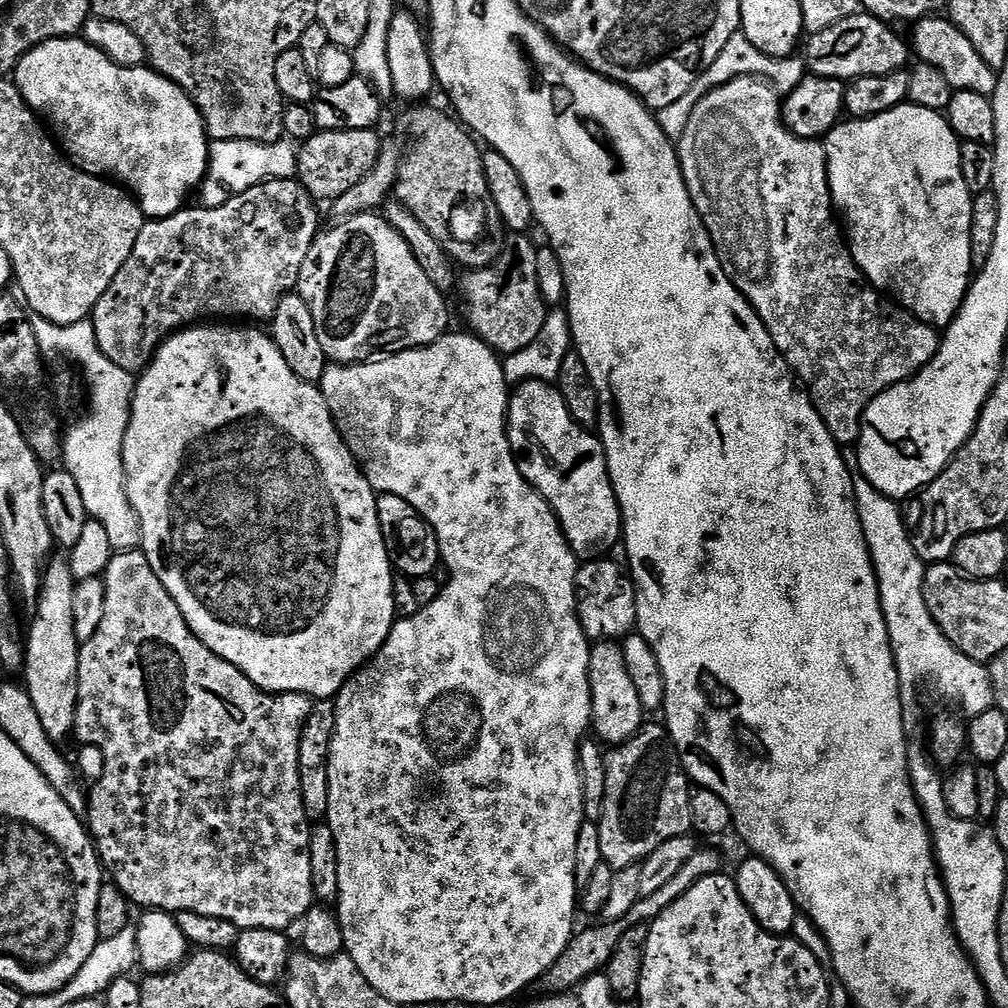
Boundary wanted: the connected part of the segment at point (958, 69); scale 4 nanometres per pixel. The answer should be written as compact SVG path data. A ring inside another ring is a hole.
M933 14L915 21L913 28L916 29L912 32L912 40L910 36L910 48L915 59L921 64L934 66L934 70L938 70L938 74L942 74L942 78L950 82L952 89L982 94L986 97L991 97L996 91L997 69L982 62L982 54L974 50L970 38L966 38L966 34L962 34L962 30L958 30L958 26L952 23L951 19Z

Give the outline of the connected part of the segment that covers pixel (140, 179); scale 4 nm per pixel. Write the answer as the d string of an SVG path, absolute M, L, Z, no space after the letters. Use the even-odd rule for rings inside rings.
M69 38L66 40L51 40L34 50L27 52L14 69L14 82L22 94L22 98L27 102L29 108L36 113L37 117L50 129L57 145L62 149L63 155L71 160L76 167L89 172L92 176L107 178L123 186L134 197L137 204L144 211L145 217L154 220L165 220L167 216L172 216L175 212L185 207L188 191L199 189L200 183L204 180L204 175L208 172L208 149L210 147L210 137L204 128L204 120L200 116L200 111L196 109L196 104L188 97L182 89L174 82L170 82L161 76L159 72L148 66L139 68L124 68L121 64L116 64L109 56L92 44L87 44L82 38Z

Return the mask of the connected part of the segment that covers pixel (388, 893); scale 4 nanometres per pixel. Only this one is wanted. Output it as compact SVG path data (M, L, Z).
M445 334L440 339L428 344L424 348L408 348L405 352L393 352L381 355L379 358L369 359L367 362L354 364L329 363L320 375L318 387L324 396L326 406L332 415L332 421L340 437L346 442L350 454L360 465L360 471L370 482L372 491L385 496L397 496L409 504L420 515L432 533L436 535L436 545L440 547L440 558L443 567L448 567L448 581L443 581L440 593L434 602L423 605L413 616L397 619L393 624L386 642L377 650L375 656L364 667L356 671L350 679L341 686L334 697L336 703L336 717L332 720L332 741L327 741L328 791L326 793L326 826L332 831L332 842L336 846L336 866L338 878L338 895L334 901L334 911L340 921L340 930L344 935L344 952L347 959L358 966L358 970L366 978L372 989L382 994L397 1006L404 1004L452 1004L457 1000L460 1004L504 1004L512 1000L523 988L539 981L544 973L549 972L558 962L562 950L571 942L574 935L572 923L578 917L578 885L575 878L575 847L577 845L580 827L585 824L584 800L582 798L582 784L580 782L580 760L576 754L576 747L580 739L587 733L592 721L592 695L588 686L588 663L590 662L590 640L580 627L577 616L576 572L578 569L577 553L572 551L556 516L552 513L546 501L535 488L532 488L522 478L516 465L516 457L512 455L512 447L508 444L508 402L510 399L510 385L504 377L504 365L501 357L493 352L478 336L452 336Z

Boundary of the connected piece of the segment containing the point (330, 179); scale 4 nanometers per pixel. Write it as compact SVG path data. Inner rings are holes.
M371 128L334 130L333 132L317 131L309 140L299 145L295 179L308 192L308 195L317 201L335 202L376 164L382 147L382 139L380 140L378 133L379 131Z

